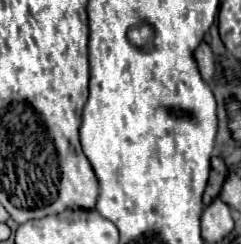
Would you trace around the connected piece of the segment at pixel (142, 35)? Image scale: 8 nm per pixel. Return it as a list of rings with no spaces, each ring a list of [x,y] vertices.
[[[138,25],[136,29],[130,29],[128,31],[128,39],[138,49],[148,49],[148,45],[152,41],[152,27],[150,25]]]

